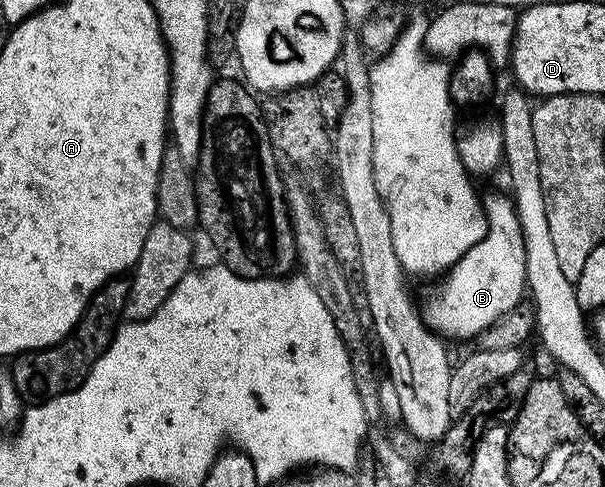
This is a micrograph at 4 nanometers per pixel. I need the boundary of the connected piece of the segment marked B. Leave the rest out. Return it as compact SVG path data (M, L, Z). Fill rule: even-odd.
M502 194L484 195L483 205L489 221L487 236L448 270L437 295L427 299L425 306L423 302L425 325L442 339L476 339L488 326L495 324L503 312L511 312L511 308L522 305L526 297L523 232L512 197Z

